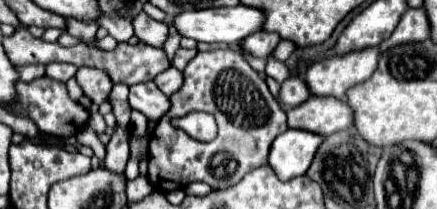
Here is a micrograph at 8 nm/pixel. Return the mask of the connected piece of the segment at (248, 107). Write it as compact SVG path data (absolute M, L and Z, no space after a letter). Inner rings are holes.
M225 48L225 50L211 50L211 52L197 52L197 56L187 64L183 70L183 86L169 96L171 108L169 114L165 114L149 140L149 182L155 186L155 190L171 192L185 188L187 184L201 180L207 182L213 190L223 190L227 186L235 186L247 172L255 170L257 166L263 166L271 148L271 142L287 130L287 116L285 110L277 104L273 94L269 92L265 80L259 72L255 72L241 54ZM189 112L207 112L215 116L219 134L211 142L199 142L195 138L189 138L187 132L181 128L171 126L171 118L175 116L187 116Z

